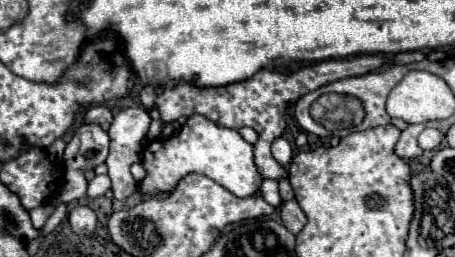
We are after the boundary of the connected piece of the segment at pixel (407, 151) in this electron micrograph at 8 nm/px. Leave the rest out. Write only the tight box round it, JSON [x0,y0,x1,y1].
[395,124,425,160]

